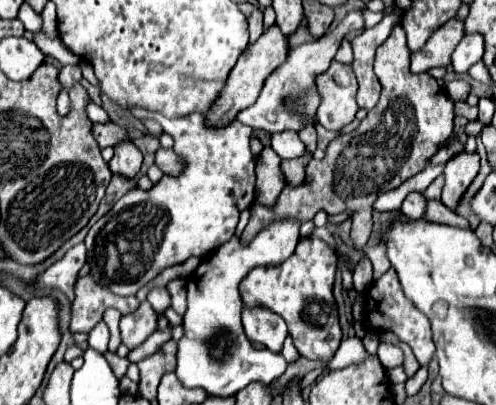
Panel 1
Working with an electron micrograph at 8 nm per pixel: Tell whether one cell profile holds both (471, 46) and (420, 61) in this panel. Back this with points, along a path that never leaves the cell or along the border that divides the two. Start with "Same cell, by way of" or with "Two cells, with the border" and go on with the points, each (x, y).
Two cells, with the border (450, 64), (455, 48), (459, 45), (459, 42), (461, 42), (461, 40), (465, 36)

